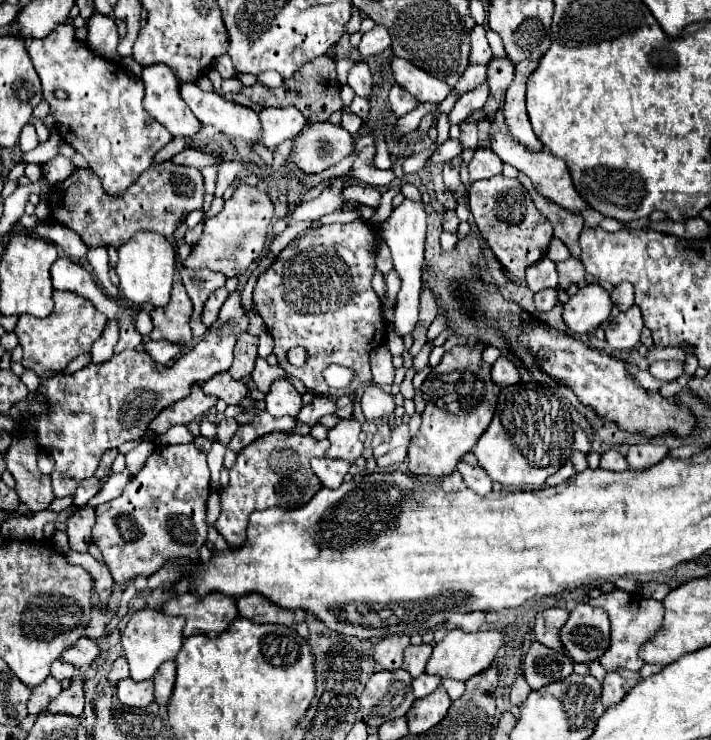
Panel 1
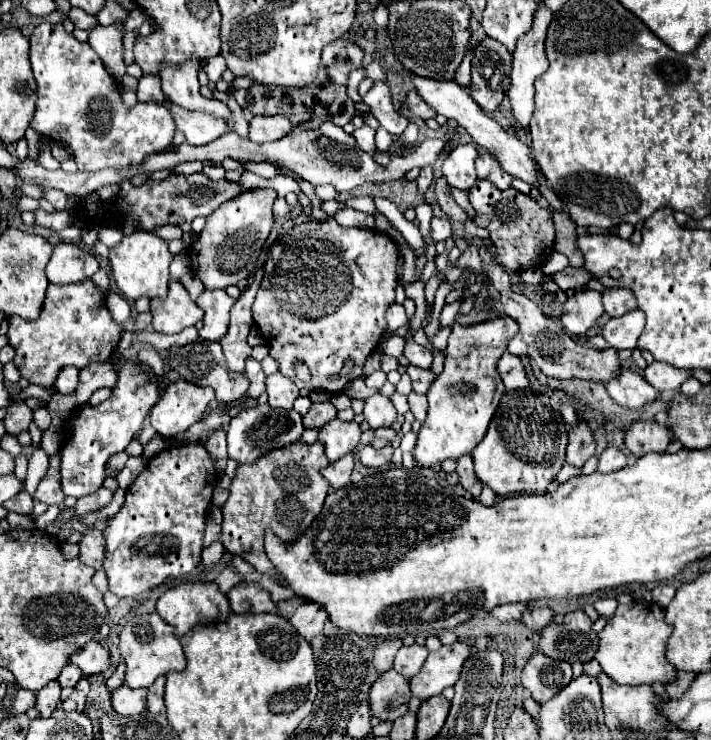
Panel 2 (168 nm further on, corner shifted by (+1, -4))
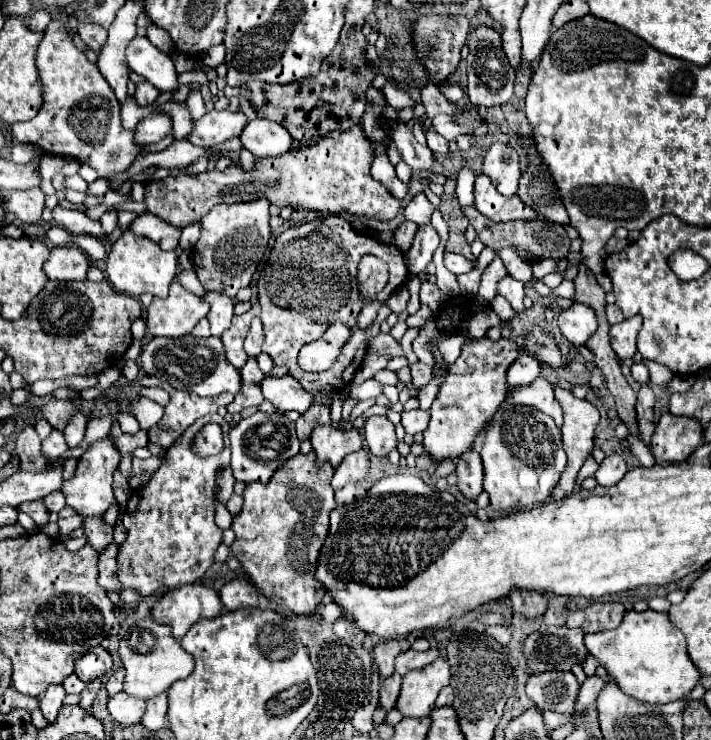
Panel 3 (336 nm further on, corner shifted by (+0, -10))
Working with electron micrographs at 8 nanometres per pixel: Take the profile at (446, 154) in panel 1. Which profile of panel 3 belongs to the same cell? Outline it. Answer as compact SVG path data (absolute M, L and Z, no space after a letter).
M420 192L408 202L408 206L404 208L404 216L406 216L406 220L422 226L422 224L430 224L432 210L434 210L432 204L426 200L424 192Z

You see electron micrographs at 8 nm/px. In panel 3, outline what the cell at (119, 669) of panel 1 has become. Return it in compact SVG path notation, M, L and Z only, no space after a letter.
M118 668L118 670L110 676L110 680L106 682L106 690L108 690L110 696L116 696L116 694L122 690L122 678L124 678L124 668Z

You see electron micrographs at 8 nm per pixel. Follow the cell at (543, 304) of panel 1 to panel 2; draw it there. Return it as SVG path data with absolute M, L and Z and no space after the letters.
M460 301L446 304L440 315L441 326L452 326L452 332L449 346L445 350L445 368L433 380L427 392L429 414L417 434L417 444L413 450L417 466L423 468L431 468L449 458L457 460L463 454L471 454L477 442L483 440L497 404L505 392L495 366L509 340L517 334L519 324L511 316L493 316L487 322L461 326L456 322L456 309L460 306Z

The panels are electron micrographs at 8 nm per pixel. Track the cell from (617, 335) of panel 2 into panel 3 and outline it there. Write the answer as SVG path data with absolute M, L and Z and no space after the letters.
M632 316L610 328L610 344L618 354L618 358L632 358L636 354L636 336L638 336L640 324L642 324L642 318Z

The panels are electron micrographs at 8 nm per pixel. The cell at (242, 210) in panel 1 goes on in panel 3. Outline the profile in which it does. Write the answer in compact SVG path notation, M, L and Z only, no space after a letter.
M260 198L242 204L220 204L212 208L202 220L202 236L190 252L196 266L196 276L206 290L226 292L230 298L240 288L246 288L258 270L270 240L270 202Z

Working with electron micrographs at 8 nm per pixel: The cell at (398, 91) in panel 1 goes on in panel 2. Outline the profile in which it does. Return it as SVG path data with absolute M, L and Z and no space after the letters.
M411 90L407 94L407 106L409 106L409 112L413 116L419 116L423 120L429 120L429 118L435 118L435 112L431 108L427 108L427 104L419 98L419 94L415 90Z

